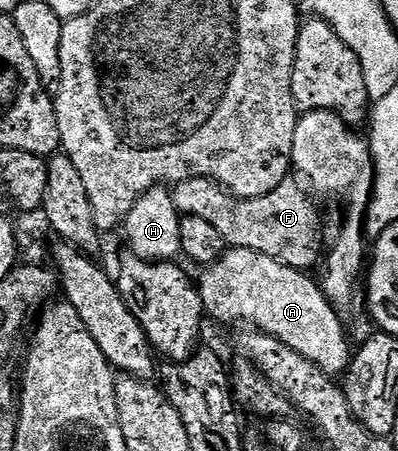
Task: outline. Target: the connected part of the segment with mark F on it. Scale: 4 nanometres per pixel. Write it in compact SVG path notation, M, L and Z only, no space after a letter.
M188 178L176 183L171 193L178 214L207 220L207 224L211 224L211 228L215 228L215 232L219 232L219 236L230 247L254 250L279 260L285 266L304 271L308 271L309 266L316 262L318 265L322 257L323 250L317 247L317 210L313 207L314 199L296 181L281 182L279 188L267 192L267 196L235 198L208 178Z

